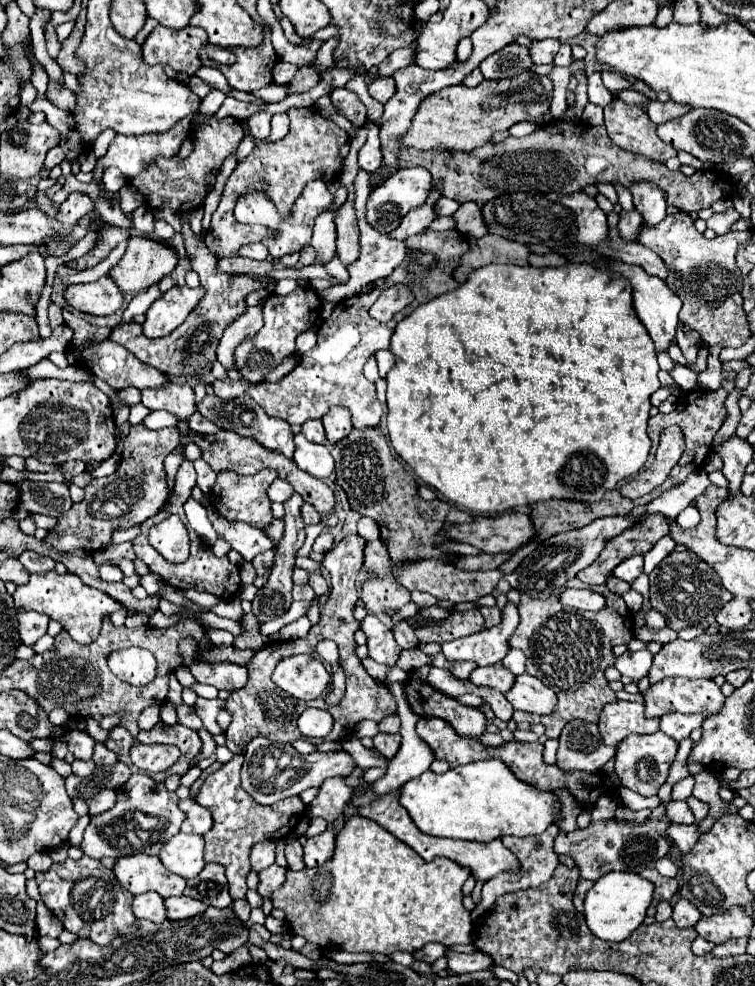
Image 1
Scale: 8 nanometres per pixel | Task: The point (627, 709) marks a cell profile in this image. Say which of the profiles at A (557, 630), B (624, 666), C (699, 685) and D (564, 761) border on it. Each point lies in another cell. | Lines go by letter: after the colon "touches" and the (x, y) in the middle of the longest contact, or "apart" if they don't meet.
A: touches (603, 708)
B: apart
C: touches (647, 716)
D: touches (602, 737)

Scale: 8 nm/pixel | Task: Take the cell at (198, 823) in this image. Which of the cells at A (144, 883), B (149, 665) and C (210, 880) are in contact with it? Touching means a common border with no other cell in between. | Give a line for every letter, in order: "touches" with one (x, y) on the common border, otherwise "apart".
A: apart
B: apart
C: apart

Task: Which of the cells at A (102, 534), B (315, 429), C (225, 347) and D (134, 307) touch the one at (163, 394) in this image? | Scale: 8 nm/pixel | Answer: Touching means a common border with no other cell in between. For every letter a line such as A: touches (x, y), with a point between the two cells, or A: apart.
A: touches (179, 431)
B: apart
C: apart
D: apart

